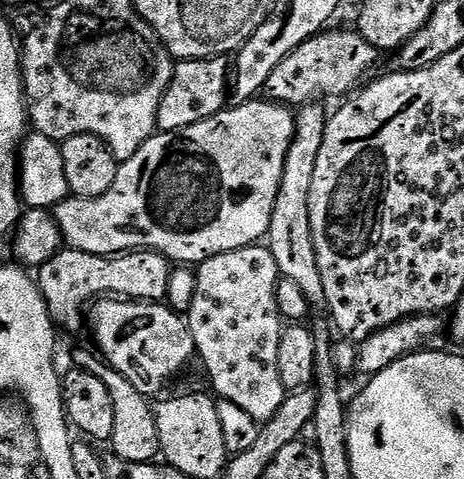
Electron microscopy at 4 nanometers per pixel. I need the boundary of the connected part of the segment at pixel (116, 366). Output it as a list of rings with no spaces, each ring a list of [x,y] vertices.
[[[102,298],[88,309],[87,324],[93,327],[106,365],[150,398],[161,394],[156,392],[163,391],[165,383],[179,375],[197,351],[186,317],[165,302]]]

